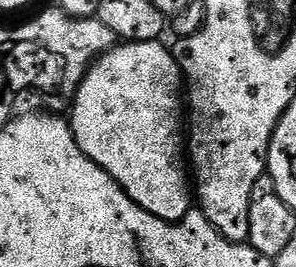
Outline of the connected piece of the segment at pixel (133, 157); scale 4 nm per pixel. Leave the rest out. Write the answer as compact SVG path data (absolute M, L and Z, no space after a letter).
M162 41L123 42L95 59L74 95L72 106L69 108L71 111L70 115L68 114L68 122L70 128L74 130L78 148L92 161L96 161L96 165L100 165L100 169L109 173L120 185L120 189L124 189L124 193L128 193L128 197L132 197L132 201L136 201L136 205L140 205L140 209L152 213L152 217L160 217L169 223L178 223L192 209L192 183L188 178L187 164L184 162L184 76L181 69L178 68L178 63L174 60L173 50L169 46L165 47L164 44L165 42Z

